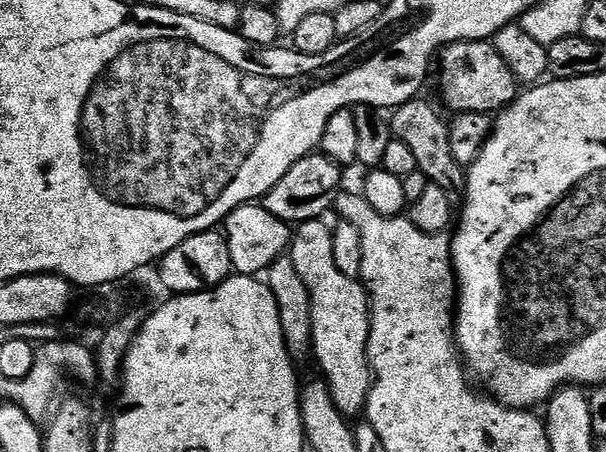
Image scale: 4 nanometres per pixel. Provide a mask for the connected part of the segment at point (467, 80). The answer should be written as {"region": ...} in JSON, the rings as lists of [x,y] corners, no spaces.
{"region":[[[494,41],[454,42],[444,46],[437,58],[439,86],[451,112],[494,115],[511,105],[521,93],[521,83],[502,58]]]}

